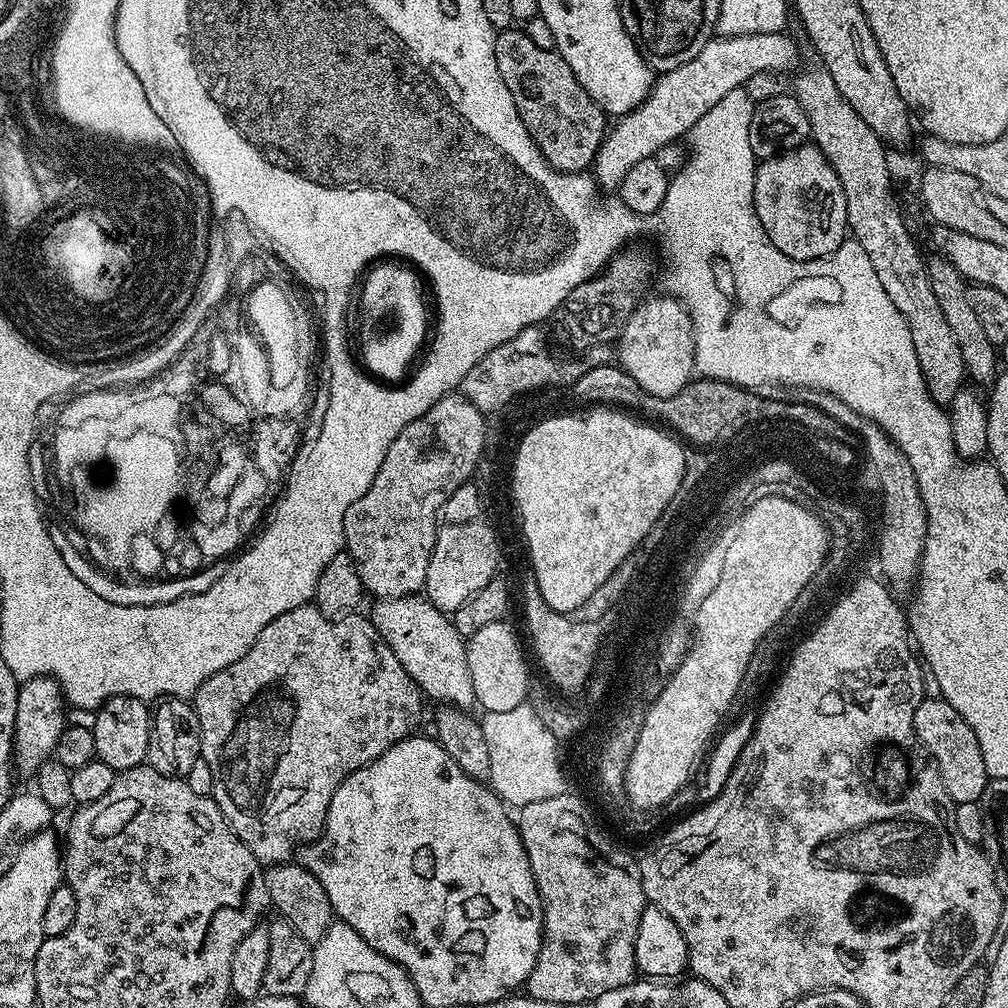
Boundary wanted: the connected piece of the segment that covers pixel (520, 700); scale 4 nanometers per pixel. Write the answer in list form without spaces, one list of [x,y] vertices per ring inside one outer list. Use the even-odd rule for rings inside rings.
[[[490,622],[478,634],[467,637],[468,653],[466,662],[470,662],[470,682],[474,682],[476,704],[483,707],[485,713],[512,710],[525,703],[528,698],[528,664],[524,661],[524,652],[520,649],[520,640],[511,623]]]

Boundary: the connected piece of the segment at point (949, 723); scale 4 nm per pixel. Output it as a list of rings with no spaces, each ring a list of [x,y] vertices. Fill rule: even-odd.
[[[926,698],[914,710],[914,730],[924,746],[925,753],[930,757],[935,771],[942,778],[942,786],[946,794],[950,794],[953,805],[962,802],[979,802],[982,798],[982,790],[986,790],[989,782],[989,774],[986,770],[986,762],[982,758],[982,746],[978,746],[978,738],[974,738],[974,730],[942,698]],[[936,763],[936,764],[935,764]]]

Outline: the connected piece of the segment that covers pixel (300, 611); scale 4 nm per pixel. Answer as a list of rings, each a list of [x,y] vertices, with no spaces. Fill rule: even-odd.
[[[311,603],[286,610],[286,614],[278,614],[278,618],[274,618],[270,626],[258,634],[254,646],[250,646],[250,650],[246,650],[238,662],[206,678],[206,682],[202,682],[202,686],[194,693],[194,707],[200,723],[200,754],[206,766],[210,766],[210,774],[214,774],[211,797],[228,819],[228,825],[236,837],[260,859],[261,865],[271,866],[291,861],[305,844],[317,840],[324,829],[326,810],[330,810],[330,798],[334,798],[334,790],[342,786],[344,779],[354,770],[372,764],[383,752],[390,750],[390,746],[408,739],[419,729],[416,727],[420,724],[420,711],[425,704],[419,686],[412,681],[410,674],[406,674],[406,670],[402,670],[402,662],[394,658],[394,650],[390,650],[390,646],[386,646],[386,642],[380,639],[371,619],[367,615],[360,615],[329,620]]]

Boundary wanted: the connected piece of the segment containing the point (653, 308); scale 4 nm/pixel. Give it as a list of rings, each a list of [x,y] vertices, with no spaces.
[[[649,295],[641,300],[630,314],[630,318],[624,324],[624,329],[620,331],[618,337],[618,345],[620,344],[618,363],[620,367],[626,369],[630,378],[634,378],[634,382],[638,382],[638,386],[642,386],[642,390],[646,390],[651,396],[670,398],[678,394],[678,390],[682,390],[693,379],[696,366],[694,334],[692,333],[692,319],[684,305],[672,296],[659,295]]]

